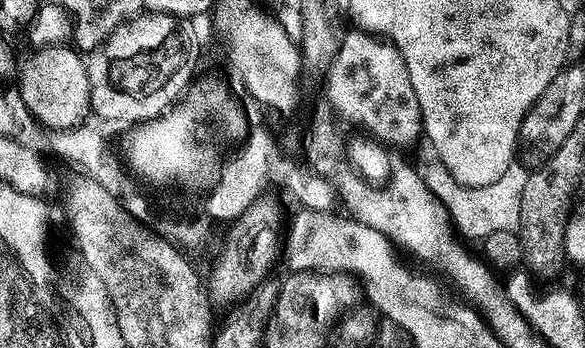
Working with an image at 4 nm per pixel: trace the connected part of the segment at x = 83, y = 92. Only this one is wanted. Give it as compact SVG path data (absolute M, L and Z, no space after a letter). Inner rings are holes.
M72 46L42 47L32 52L29 60L19 67L21 84L19 90L27 109L37 119L42 128L62 131L80 127L90 118L89 78L85 59Z

